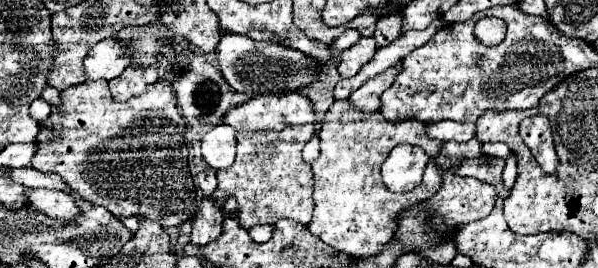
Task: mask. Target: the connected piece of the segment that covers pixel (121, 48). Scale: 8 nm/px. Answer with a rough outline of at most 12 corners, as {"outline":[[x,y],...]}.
{"outline":[[119,37],[85,57],[89,81],[115,79],[131,65]]}

